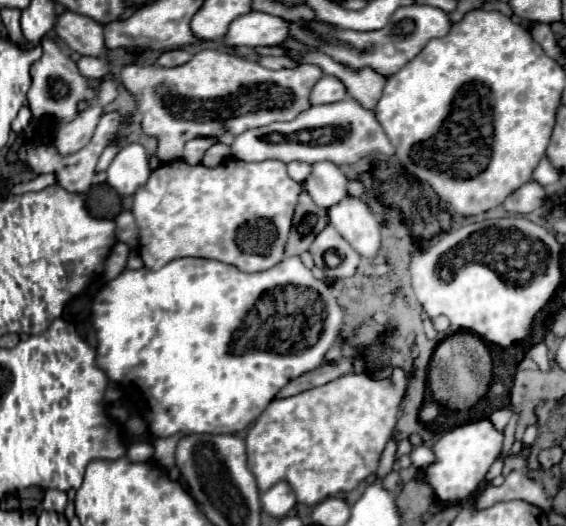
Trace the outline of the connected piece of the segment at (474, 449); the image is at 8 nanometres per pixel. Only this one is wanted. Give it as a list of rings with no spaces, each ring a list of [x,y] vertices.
[[[488,420],[456,426],[444,432],[444,436],[434,444],[434,452],[436,452],[436,464],[424,468],[420,476],[434,488],[434,494],[438,500],[460,502],[470,498],[476,492],[488,468],[502,452],[502,434],[494,430],[494,426]]]

